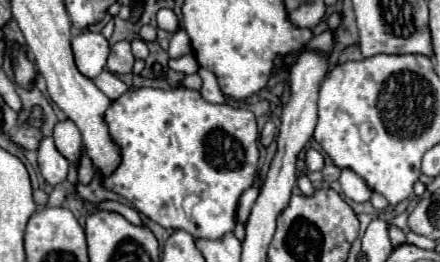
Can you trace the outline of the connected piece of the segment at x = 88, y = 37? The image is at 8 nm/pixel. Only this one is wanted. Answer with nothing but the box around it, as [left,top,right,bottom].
[71,30,109,80]

